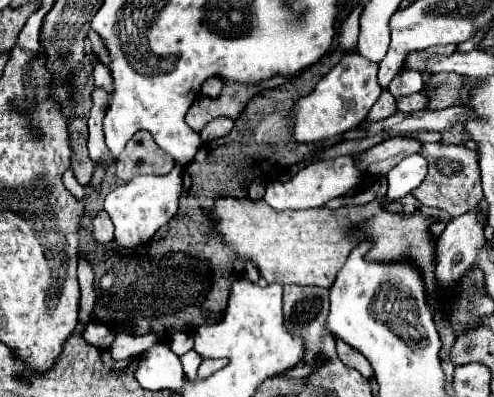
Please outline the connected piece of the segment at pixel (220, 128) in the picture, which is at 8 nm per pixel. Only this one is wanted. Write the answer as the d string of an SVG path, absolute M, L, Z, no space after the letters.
M222 116L222 118L214 118L212 122L208 122L208 126L202 128L200 136L202 136L204 142L210 142L210 140L216 140L216 138L226 136L232 128L234 128L234 120Z

